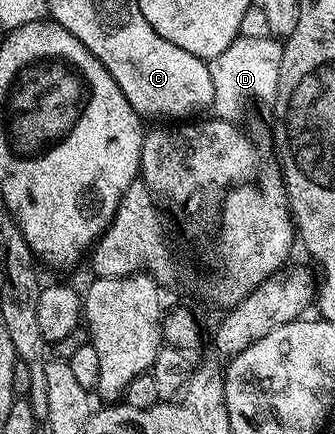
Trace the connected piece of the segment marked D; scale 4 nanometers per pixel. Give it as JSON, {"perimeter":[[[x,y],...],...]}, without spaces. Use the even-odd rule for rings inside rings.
{"perimeter":[[[239,35],[222,54],[207,61],[210,78],[214,82],[212,110],[217,119],[238,124],[247,116],[252,106],[256,104],[264,108],[272,106],[276,100],[278,72],[281,70],[280,53],[269,54],[269,48],[273,44],[276,44],[273,37],[248,38]],[[251,48],[253,54],[250,54]]]}

